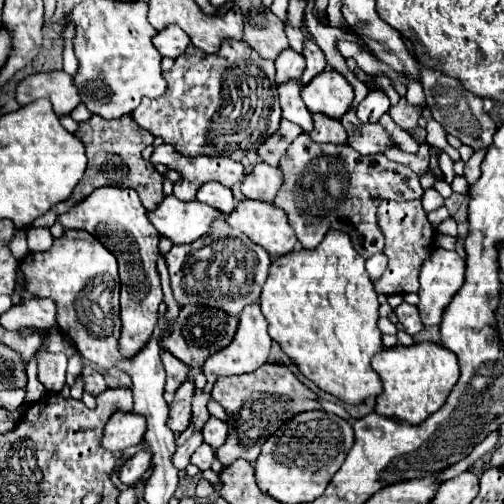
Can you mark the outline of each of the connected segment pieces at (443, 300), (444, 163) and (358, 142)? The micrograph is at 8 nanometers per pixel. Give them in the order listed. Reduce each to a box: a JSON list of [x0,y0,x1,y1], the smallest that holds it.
[[418,248,466,326],[439,153,454,184],[340,110,392,154]]

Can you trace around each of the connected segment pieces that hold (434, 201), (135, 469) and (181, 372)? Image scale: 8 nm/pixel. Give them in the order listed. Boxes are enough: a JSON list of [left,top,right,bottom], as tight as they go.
[[421,188,444,214],[118,448,152,486],[162,350,188,392]]

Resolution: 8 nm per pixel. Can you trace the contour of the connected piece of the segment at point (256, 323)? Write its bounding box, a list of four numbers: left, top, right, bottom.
[202,304,272,393]

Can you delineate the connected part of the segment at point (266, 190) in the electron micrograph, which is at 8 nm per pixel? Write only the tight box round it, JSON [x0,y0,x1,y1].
[242,162,284,202]

